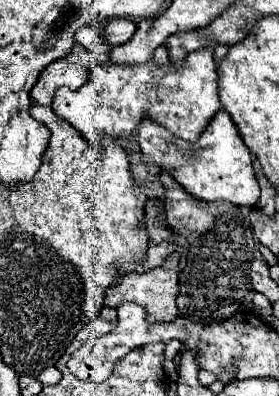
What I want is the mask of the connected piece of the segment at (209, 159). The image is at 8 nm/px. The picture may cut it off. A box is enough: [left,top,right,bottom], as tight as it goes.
[139,111,259,207]

